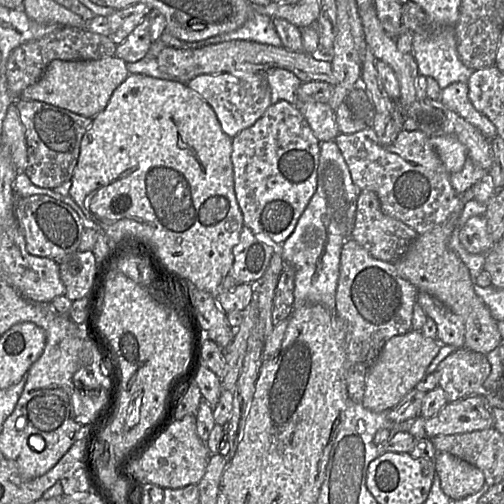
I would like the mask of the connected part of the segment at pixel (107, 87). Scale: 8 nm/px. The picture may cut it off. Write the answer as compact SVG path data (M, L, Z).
M115 56L84 61L53 60L41 78L23 90L20 99L44 102L84 117L94 118L105 109L114 90L129 74L126 61Z

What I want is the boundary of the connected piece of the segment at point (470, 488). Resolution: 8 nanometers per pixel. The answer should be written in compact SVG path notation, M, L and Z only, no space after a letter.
M437 453L434 462L441 489L453 501L477 493L485 484L481 470L449 453Z

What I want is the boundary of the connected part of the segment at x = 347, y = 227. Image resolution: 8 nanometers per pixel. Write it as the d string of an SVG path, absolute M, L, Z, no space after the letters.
M334 140L320 142L316 190L294 231L280 245L284 264L291 265L295 270L295 306L320 305L329 312L336 313L341 249L350 238L354 226L359 192Z

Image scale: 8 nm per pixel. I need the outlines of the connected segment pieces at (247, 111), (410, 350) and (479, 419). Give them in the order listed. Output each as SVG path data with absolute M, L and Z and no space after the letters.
M263 72L201 74L186 85L211 106L223 132L230 138L252 126L272 104L271 91Z
M421 331L390 338L368 371L362 405L376 413L389 411L425 377L426 370L437 356L441 345L437 339L426 338Z
M470 395L446 404L435 416L424 421L428 439L464 434L494 427L491 407L482 395Z

